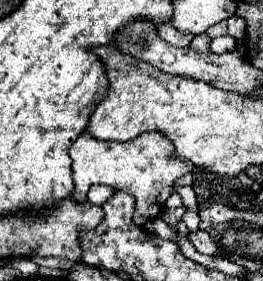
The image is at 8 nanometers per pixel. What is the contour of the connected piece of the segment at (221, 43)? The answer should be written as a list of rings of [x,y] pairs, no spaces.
[[[221,35],[211,41],[211,51],[213,53],[225,53],[225,51],[235,51],[237,41],[231,35]]]

